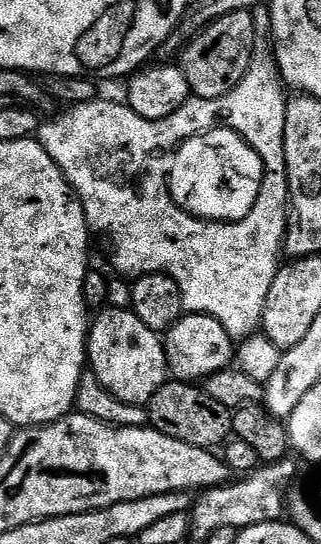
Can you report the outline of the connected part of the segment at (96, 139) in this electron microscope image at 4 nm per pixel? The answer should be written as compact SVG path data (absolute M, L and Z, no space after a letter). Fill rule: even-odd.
M256 40L255 54L251 56L249 63L249 71L241 79L241 83L237 83L237 87L233 87L233 91L229 91L225 95L221 95L217 99L201 99L195 97L185 102L180 109L173 111L173 115L169 115L165 119L157 119L150 121L141 115L137 115L137 111L133 111L130 105L115 101L102 101L96 99L93 101L82 101L80 105L73 105L64 108L64 113L56 115L52 121L44 120L40 124L37 139L45 147L45 151L55 160L59 170L65 175L65 179L71 185L71 190L78 197L79 202L83 205L83 210L87 216L88 226L92 230L100 229L103 233L111 236L111 241L115 244L115 270L116 274L122 275L127 279L142 277L145 273L164 273L169 275L177 283L177 287L181 287L181 299L183 300L183 308L187 313L203 313L206 317L217 319L217 323L221 323L221 327L225 327L225 331L233 339L242 339L251 336L263 324L263 312L265 311L265 299L269 295L269 287L273 287L273 279L279 273L281 268L281 260L279 261L279 253L284 252L285 238L287 235L287 218L289 216L289 198L287 195L287 164L285 163L285 111L289 100L288 94L283 94L285 90L285 82L279 76L279 64L275 62L275 50L270 40ZM215 121L225 123L225 125L233 125L237 127L237 139L241 143L249 143L261 157L263 161L267 161L267 177L265 177L265 185L263 185L263 193L259 197L257 205L249 205L249 209L241 215L241 217L221 217L223 221L209 221L209 225L205 223L197 223L185 215L181 215L169 201L169 195L165 191L165 149L173 147L173 143L177 143L179 139L183 139L185 135L191 135L203 127L213 125Z

